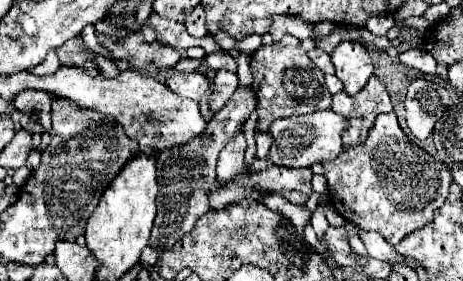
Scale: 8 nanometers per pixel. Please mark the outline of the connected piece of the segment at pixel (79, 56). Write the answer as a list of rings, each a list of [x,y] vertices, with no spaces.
[[[82,37],[70,39],[70,43],[64,43],[64,45],[58,49],[58,57],[60,57],[60,63],[62,63],[62,65],[82,67],[82,69],[86,69],[90,75],[98,75],[98,73],[100,73],[100,67],[98,67],[98,63],[96,63],[88,53],[92,53],[92,51],[86,47],[86,43],[82,41]]]

